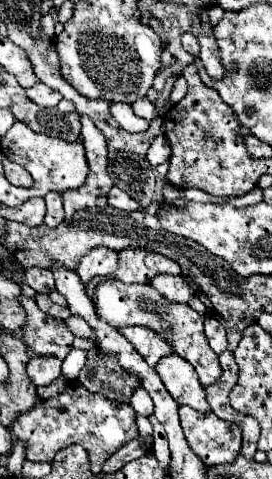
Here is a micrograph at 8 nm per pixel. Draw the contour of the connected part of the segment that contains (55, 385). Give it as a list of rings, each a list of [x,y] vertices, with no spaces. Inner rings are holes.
[[[56,378],[52,384],[44,386],[44,388],[38,388],[38,396],[44,400],[44,398],[56,398],[66,386],[66,378]]]

